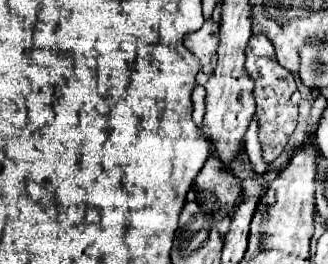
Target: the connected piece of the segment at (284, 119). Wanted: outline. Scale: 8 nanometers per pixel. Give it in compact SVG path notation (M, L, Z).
M251 36L249 44L247 44L247 62L245 62L245 70L251 76L251 80L255 82L253 88L253 98L257 102L257 122L259 122L259 142L261 142L261 150L263 150L263 160L265 162L273 162L287 146L295 126L297 126L297 106L291 102L291 94L297 90L295 86L295 78L293 74L289 74L289 70L285 70L275 56L275 46L269 42L269 38L265 36Z

